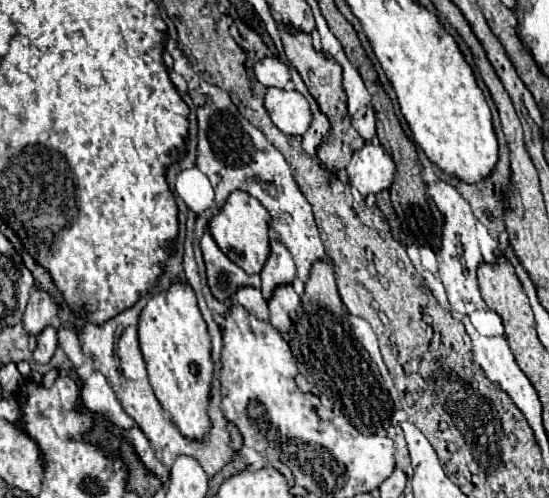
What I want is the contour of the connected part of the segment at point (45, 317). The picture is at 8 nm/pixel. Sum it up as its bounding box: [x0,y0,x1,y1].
[23,288,57,336]

